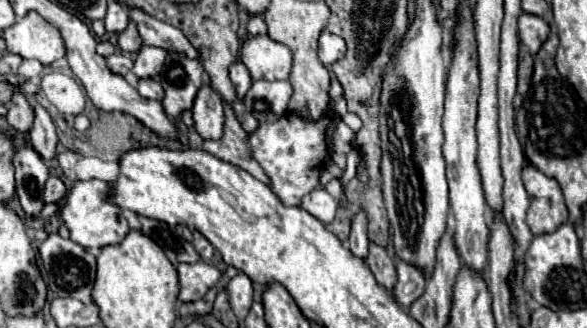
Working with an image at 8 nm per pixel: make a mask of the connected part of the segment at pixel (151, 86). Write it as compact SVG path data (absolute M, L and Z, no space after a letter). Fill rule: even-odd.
M141 79L137 89L139 89L139 93L141 93L145 99L157 99L157 101L161 101L163 95L165 95L161 83L157 83L157 81L153 81L153 79Z

